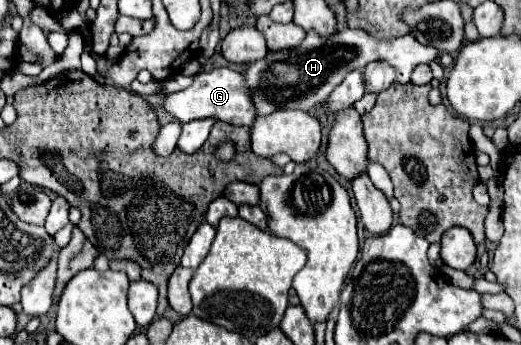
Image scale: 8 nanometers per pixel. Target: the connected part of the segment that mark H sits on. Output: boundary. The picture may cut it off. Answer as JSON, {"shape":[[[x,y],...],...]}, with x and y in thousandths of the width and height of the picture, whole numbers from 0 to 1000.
{"shape":[[[662,84],[647,90],[635,119],[616,119],[608,96],[589,96],[585,119],[566,142],[512,154],[509,171],[474,188],[470,223],[486,270],[493,333],[516,333],[532,316],[593,322],[601,304],[624,293],[651,235],[658,235],[658,223],[681,194],[701,194],[704,183],[735,171],[762,212],[754,246],[777,246],[804,183],[827,183],[839,159],[843,148],[835,136],[808,130],[789,96],[762,113],[724,113],[697,84]]]}

